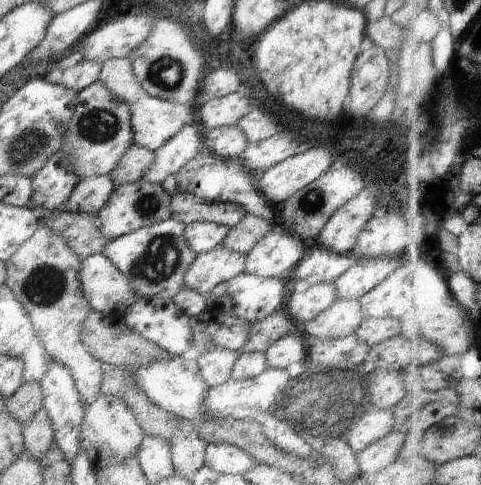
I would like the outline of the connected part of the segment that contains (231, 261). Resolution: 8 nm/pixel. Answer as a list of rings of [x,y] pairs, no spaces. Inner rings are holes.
[[[223,245],[199,254],[185,275],[186,288],[208,295],[217,285],[244,274],[245,257]]]

